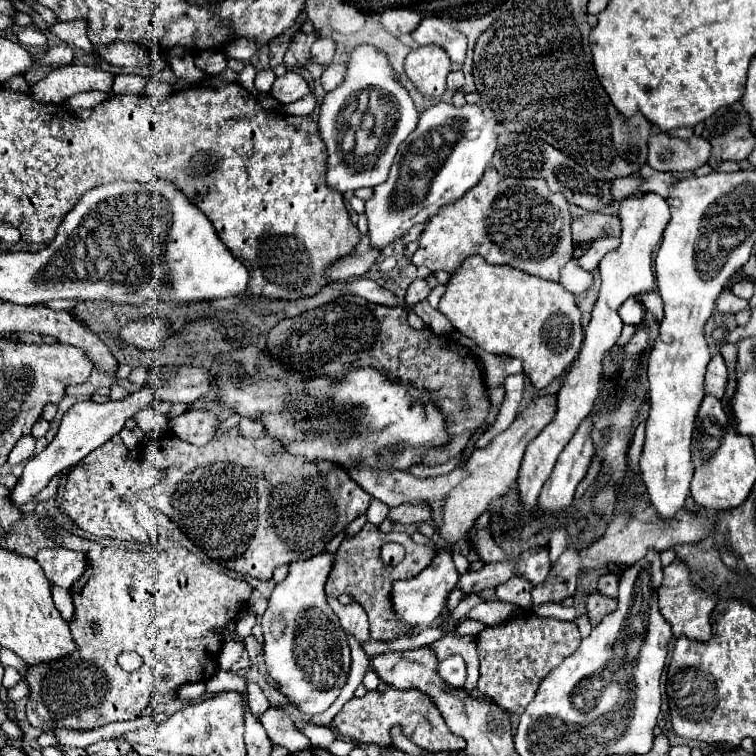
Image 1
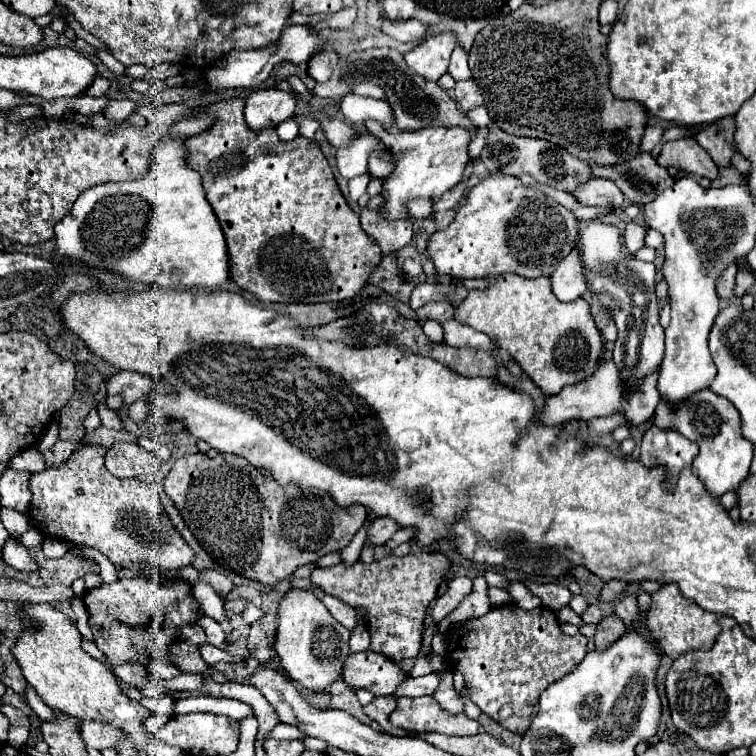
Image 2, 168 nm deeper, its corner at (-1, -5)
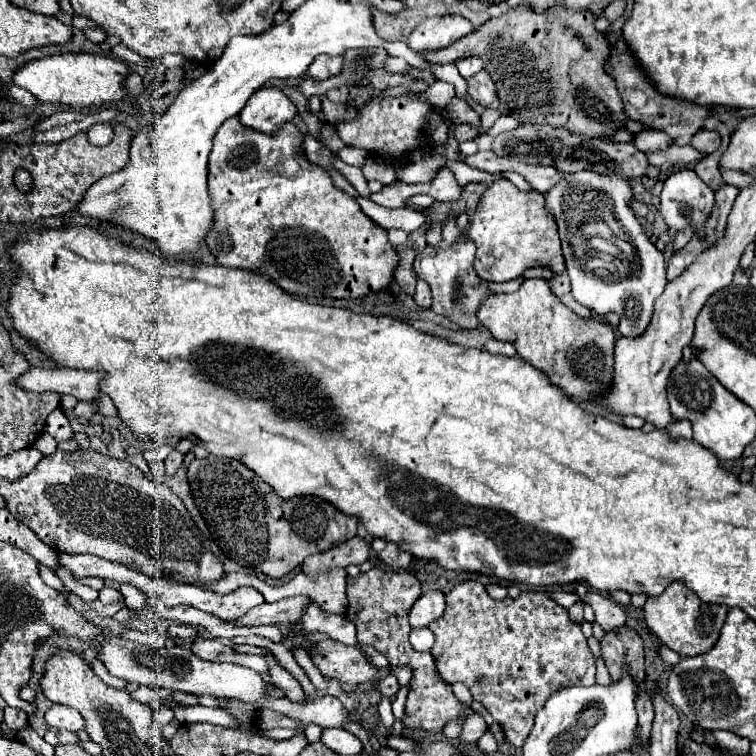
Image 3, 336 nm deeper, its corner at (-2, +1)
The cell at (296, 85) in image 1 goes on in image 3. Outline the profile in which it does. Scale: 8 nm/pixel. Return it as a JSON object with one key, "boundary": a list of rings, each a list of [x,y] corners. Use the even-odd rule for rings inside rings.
{"boundary":[[[261,88],[253,92],[239,118],[245,126],[271,134],[283,122],[293,120],[297,114],[295,104],[285,96],[281,88]]]}

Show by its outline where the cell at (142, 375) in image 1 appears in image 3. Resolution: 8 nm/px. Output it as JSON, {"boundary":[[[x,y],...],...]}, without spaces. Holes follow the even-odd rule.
{"boundary":[[[80,401],[73,411],[79,419],[87,420],[97,413],[96,406],[93,401]]]}

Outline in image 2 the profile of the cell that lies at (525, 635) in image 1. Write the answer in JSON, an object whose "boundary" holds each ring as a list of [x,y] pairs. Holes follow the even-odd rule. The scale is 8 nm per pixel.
{"boundary":[[[508,602],[448,632],[448,644],[446,644],[444,658],[448,666],[452,664],[464,676],[464,682],[470,688],[470,700],[478,704],[484,714],[488,714],[494,722],[498,722],[506,730],[524,734],[532,718],[538,714],[540,694],[546,690],[548,684],[564,678],[584,660],[586,642],[588,638],[582,634],[576,634],[576,636],[564,634],[556,614],[550,608],[540,606],[534,610],[522,610],[514,602]]]}

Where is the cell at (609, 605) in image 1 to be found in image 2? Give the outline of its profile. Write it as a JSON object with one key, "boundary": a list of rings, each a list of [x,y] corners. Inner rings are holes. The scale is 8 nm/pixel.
{"boundary":[[[606,616],[606,618],[602,618],[602,622],[598,624],[598,632],[594,636],[596,650],[604,650],[604,648],[612,646],[624,634],[626,634],[626,626],[624,626],[624,622],[618,616]]]}

